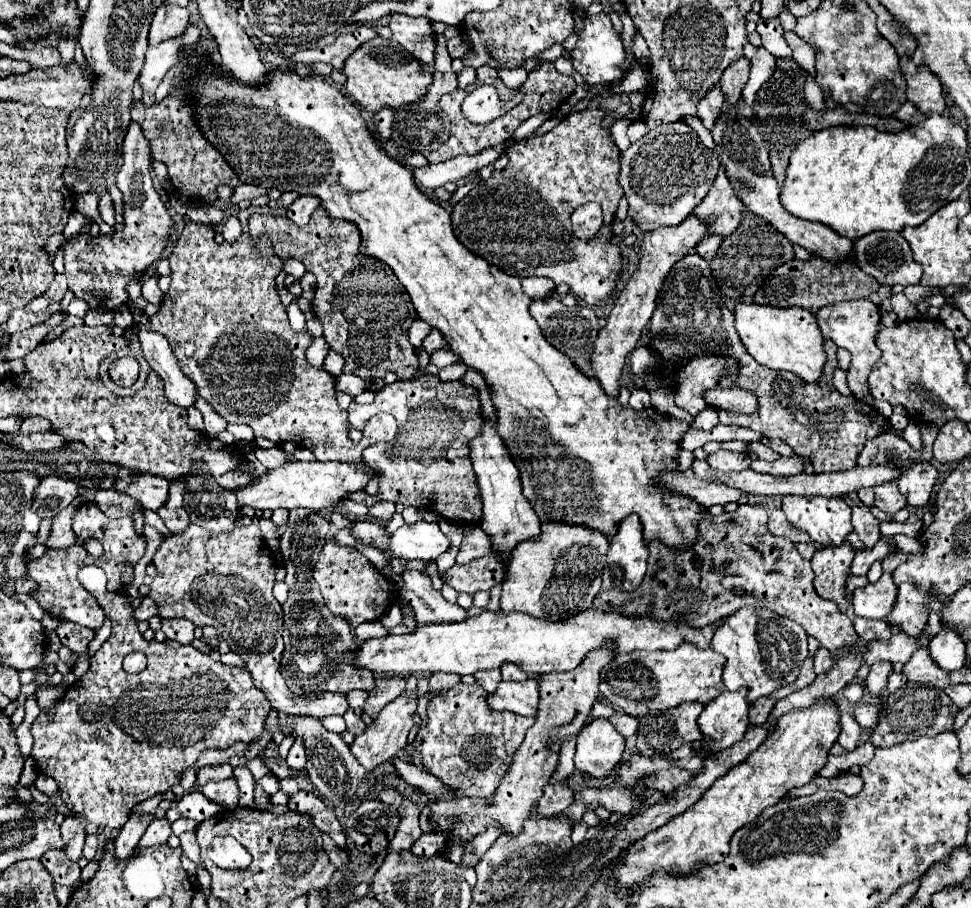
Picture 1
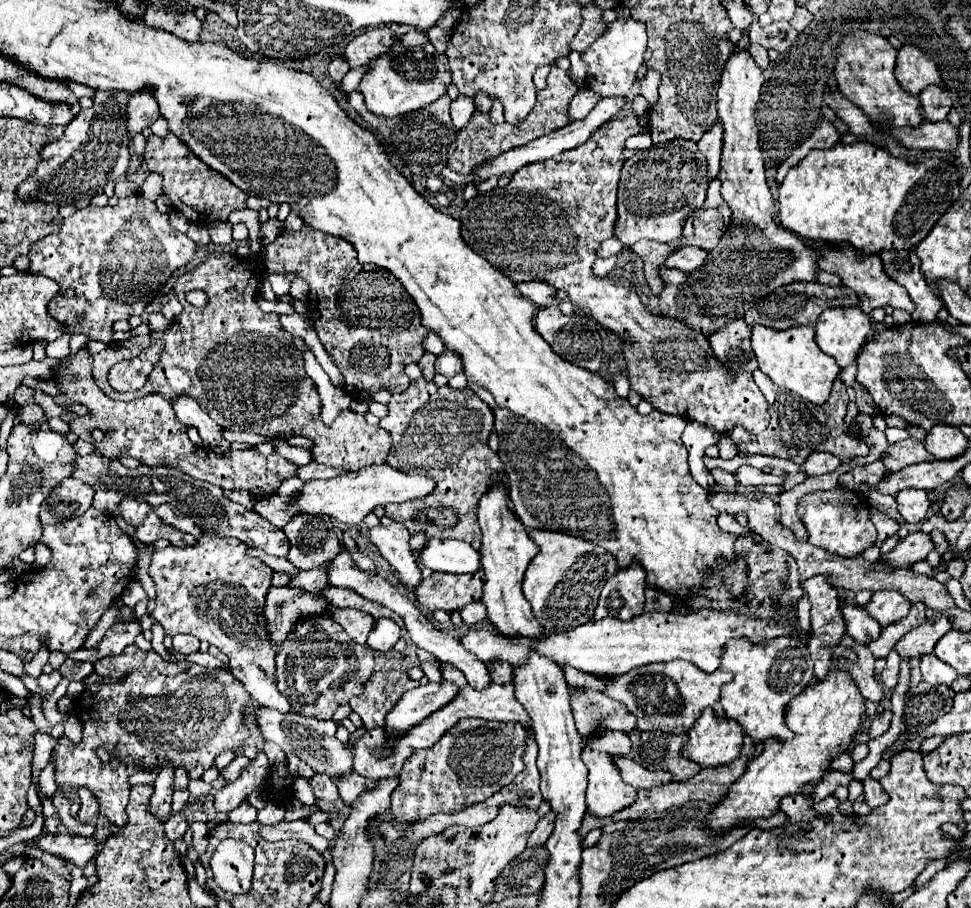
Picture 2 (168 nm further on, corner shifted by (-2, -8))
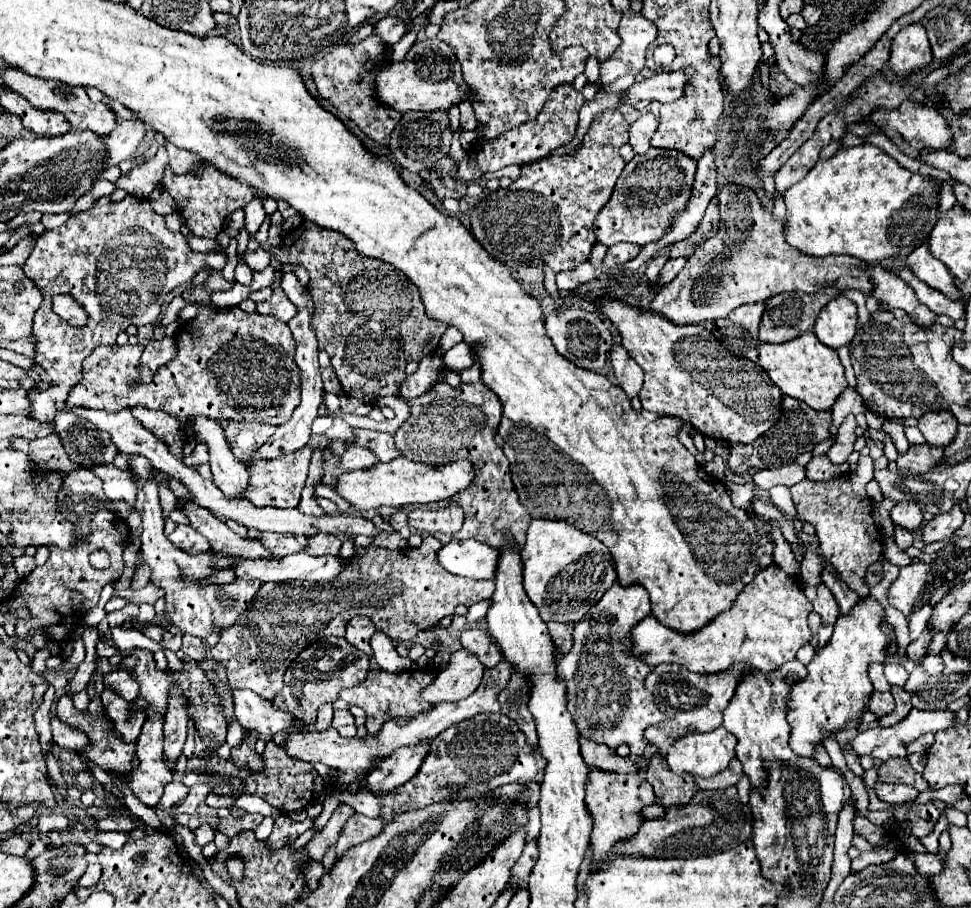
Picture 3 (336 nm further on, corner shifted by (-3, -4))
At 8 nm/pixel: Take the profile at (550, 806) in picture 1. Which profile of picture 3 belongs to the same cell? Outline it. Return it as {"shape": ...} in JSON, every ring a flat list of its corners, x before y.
{"shape":[[534,840,534,842,526,844,522,856,520,856,520,858,516,860,516,864,512,866,512,878,510,878,510,882,508,882,510,888,514,888,516,882,524,882,524,880,528,878,532,866,534,866,534,862,536,862,536,856,538,856,538,850,536,850,536,840]]}

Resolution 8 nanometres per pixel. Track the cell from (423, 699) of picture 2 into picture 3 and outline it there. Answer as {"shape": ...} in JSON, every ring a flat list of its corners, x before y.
{"shape":[[466,648,456,650,448,666,436,674,436,680,424,688,422,698,426,702,456,702,468,698,482,682,484,664,476,654]]}

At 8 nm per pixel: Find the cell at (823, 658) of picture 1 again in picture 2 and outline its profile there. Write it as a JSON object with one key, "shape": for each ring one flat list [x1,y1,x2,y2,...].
{"shape":[[813,576,803,582,811,602,811,642,807,642,809,656,815,662,815,676,827,678,831,666,829,648,845,634,845,620,841,614,841,600,837,588,831,588,823,576]]}

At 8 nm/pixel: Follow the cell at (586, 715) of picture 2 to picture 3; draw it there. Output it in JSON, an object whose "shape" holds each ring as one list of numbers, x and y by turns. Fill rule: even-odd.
{"shape":[[614,584,600,602,588,610,588,616,574,626,572,648,556,664,556,672,560,672,560,680,564,680,568,688,568,712,576,720,578,734,610,748,626,744,634,756,642,756,650,744,644,730,666,720,644,688,652,666,632,654,630,630,646,616,650,616,648,592,642,586,624,588],[600,650,606,650,610,656,586,656,588,652,598,654]]}

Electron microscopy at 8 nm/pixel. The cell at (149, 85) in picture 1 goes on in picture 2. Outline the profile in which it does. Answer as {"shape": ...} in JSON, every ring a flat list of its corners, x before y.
{"shape":[[135,92,127,100,127,128,133,138,145,126,151,126,159,118,159,106,155,104,155,96,151,92]]}

